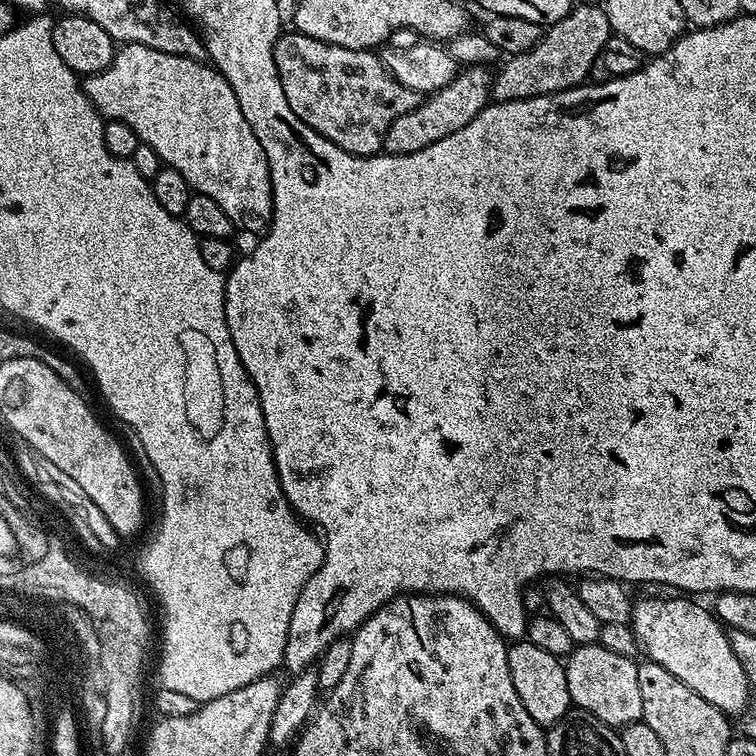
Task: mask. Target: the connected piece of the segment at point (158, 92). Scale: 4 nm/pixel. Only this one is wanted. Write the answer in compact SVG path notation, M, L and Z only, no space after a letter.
M126 44L117 47L116 57L106 70L87 77L82 87L105 121L126 122L138 134L140 143L154 149L161 165L178 170L193 193L214 198L237 229L260 234L272 223L272 179L262 142L254 138L250 122L242 118L238 98L234 98L234 90L221 72L198 60L162 54L162 50L150 50L150 46Z

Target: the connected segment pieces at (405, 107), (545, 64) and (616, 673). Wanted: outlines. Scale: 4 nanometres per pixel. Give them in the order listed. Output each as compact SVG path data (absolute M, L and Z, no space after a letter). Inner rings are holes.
M295 30L285 31L277 38L274 66L278 66L278 78L282 82L282 90L286 90L290 110L294 110L294 114L298 114L306 126L318 130L322 138L334 142L334 146L342 146L342 150L355 156L377 155L383 149L383 140L391 123L407 111L414 110L422 101L421 93L404 88L402 82L388 73L383 59L375 51L334 46Z
M580 4L569 16L561 15L555 22L547 25L546 31L530 51L509 57L495 73L491 86L491 99L495 103L502 101L518 101L530 97L553 96L556 92L565 92L567 88L579 88L591 77L594 58L602 54L608 37L613 35L610 22L606 18L603 7L597 4Z
M600 643L573 647L564 664L566 686L570 686L570 698L581 712L594 714L614 729L643 720L642 693L638 687L638 663L633 657L614 654Z

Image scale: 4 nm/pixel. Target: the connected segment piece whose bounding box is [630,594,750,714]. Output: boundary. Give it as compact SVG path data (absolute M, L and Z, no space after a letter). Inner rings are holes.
M668 594L665 600L656 596L636 600L632 605L630 627L640 643L640 651L647 659L658 662L658 666L670 670L674 678L686 682L694 694L706 698L718 711L725 714L741 711L750 694L746 670L742 670L734 646L730 646L725 625L705 605L704 609L692 600L695 599L680 594Z

